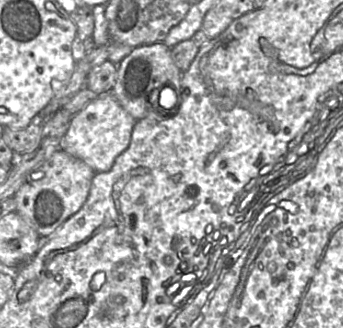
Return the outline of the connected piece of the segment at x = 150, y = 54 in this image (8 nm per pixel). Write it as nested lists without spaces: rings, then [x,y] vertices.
[[[164,42],[138,46],[117,65],[117,77],[112,94],[123,109],[138,121],[146,117],[149,111],[154,110],[149,103],[151,92],[154,89],[160,89],[157,95],[158,100],[160,100],[163,87],[170,86],[177,96],[174,107],[177,110],[182,98],[182,74],[183,72],[178,69],[172,59],[171,48],[167,47]]]

